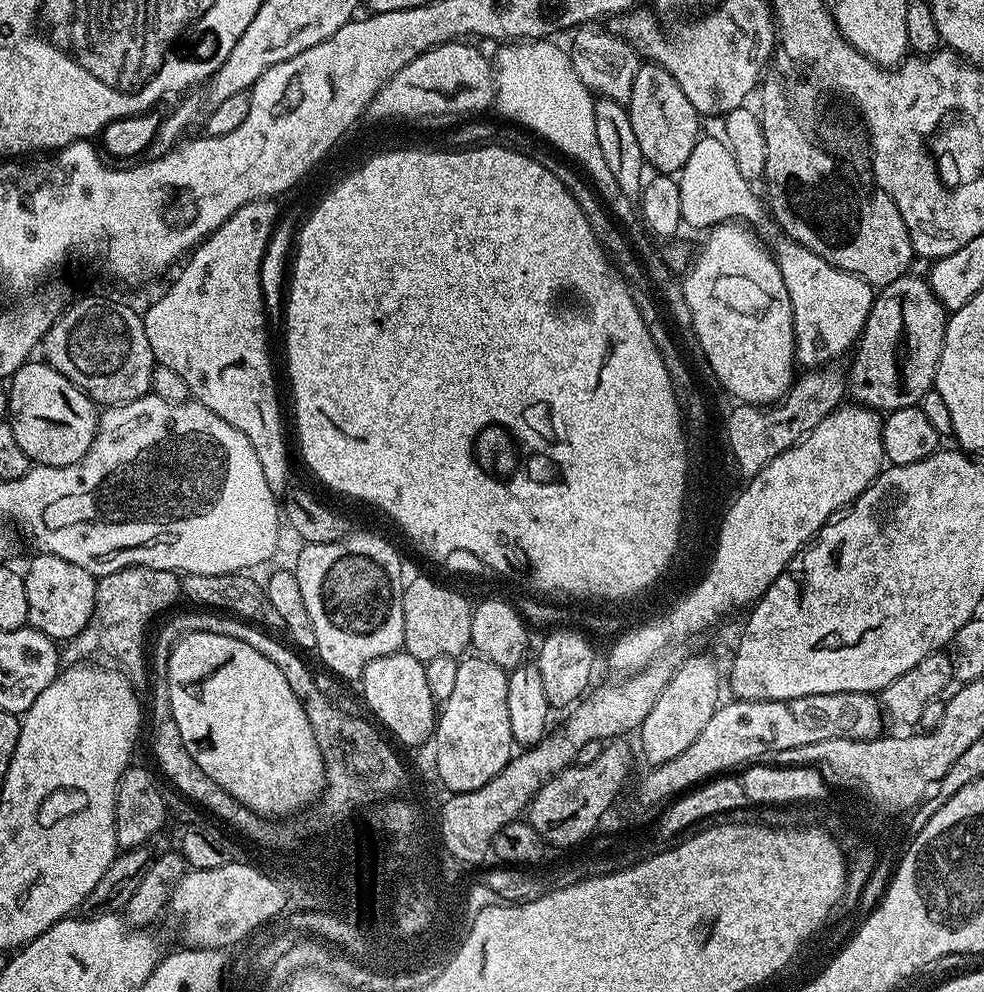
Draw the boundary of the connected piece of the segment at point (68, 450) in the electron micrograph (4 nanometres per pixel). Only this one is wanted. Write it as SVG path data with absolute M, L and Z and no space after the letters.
M29 362L22 365L11 376L7 390L8 415L6 422L14 430L14 439L17 440L18 446L22 446L22 450L33 465L70 466L84 457L96 433L98 408L81 388L74 386L74 382L70 382L65 376L58 374L58 370L54 370L48 364Z

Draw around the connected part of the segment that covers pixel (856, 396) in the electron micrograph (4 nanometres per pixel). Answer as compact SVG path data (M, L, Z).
M909 274L879 289L855 345L856 357L846 368L847 395L855 403L884 414L917 407L921 398L933 391L948 318L923 275Z

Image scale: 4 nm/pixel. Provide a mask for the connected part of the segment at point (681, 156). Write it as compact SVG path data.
M651 62L641 63L638 74L634 77L634 86L630 90L626 107L630 114L630 126L638 137L638 150L642 150L644 155L645 165L660 174L679 174L682 166L686 166L686 158L690 158L690 153L702 135L702 117L694 110L694 106L690 106L690 98L682 94L682 86L678 86L678 82L674 82L674 78L662 66Z

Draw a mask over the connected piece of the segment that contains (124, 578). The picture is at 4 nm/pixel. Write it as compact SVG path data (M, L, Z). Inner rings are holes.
M137 564L99 577L94 594L94 612L90 614L84 629L63 645L63 663L69 665L91 661L95 657L92 655L101 648L106 655L117 660L115 663L131 680L132 687L143 690L148 684L148 660L144 657L144 639L148 636L148 627L155 616L163 617L169 611L167 608L176 599L181 599L180 581L177 573Z

